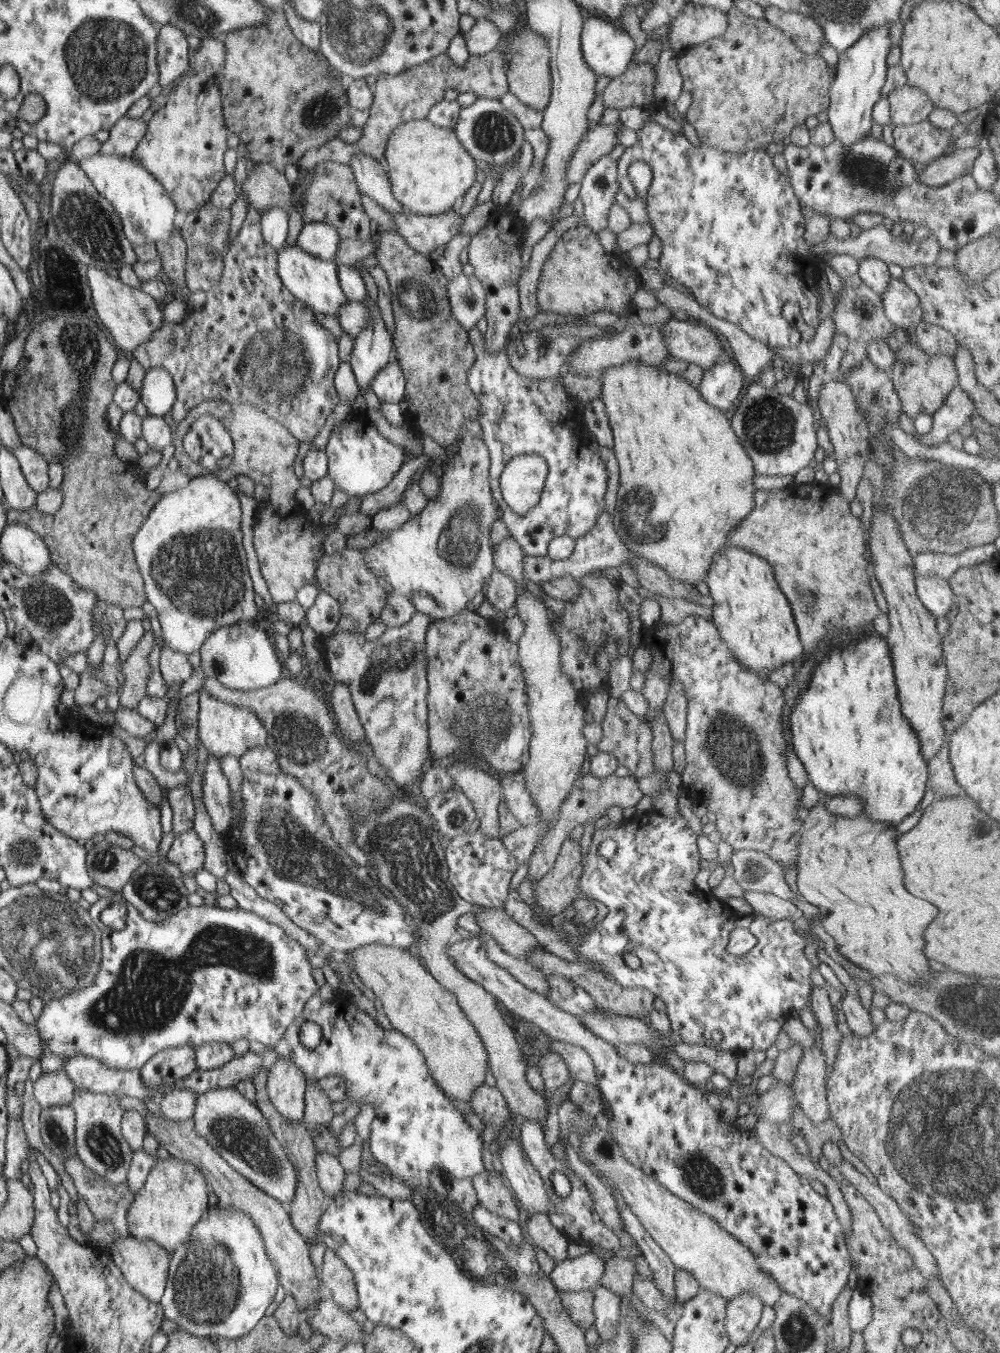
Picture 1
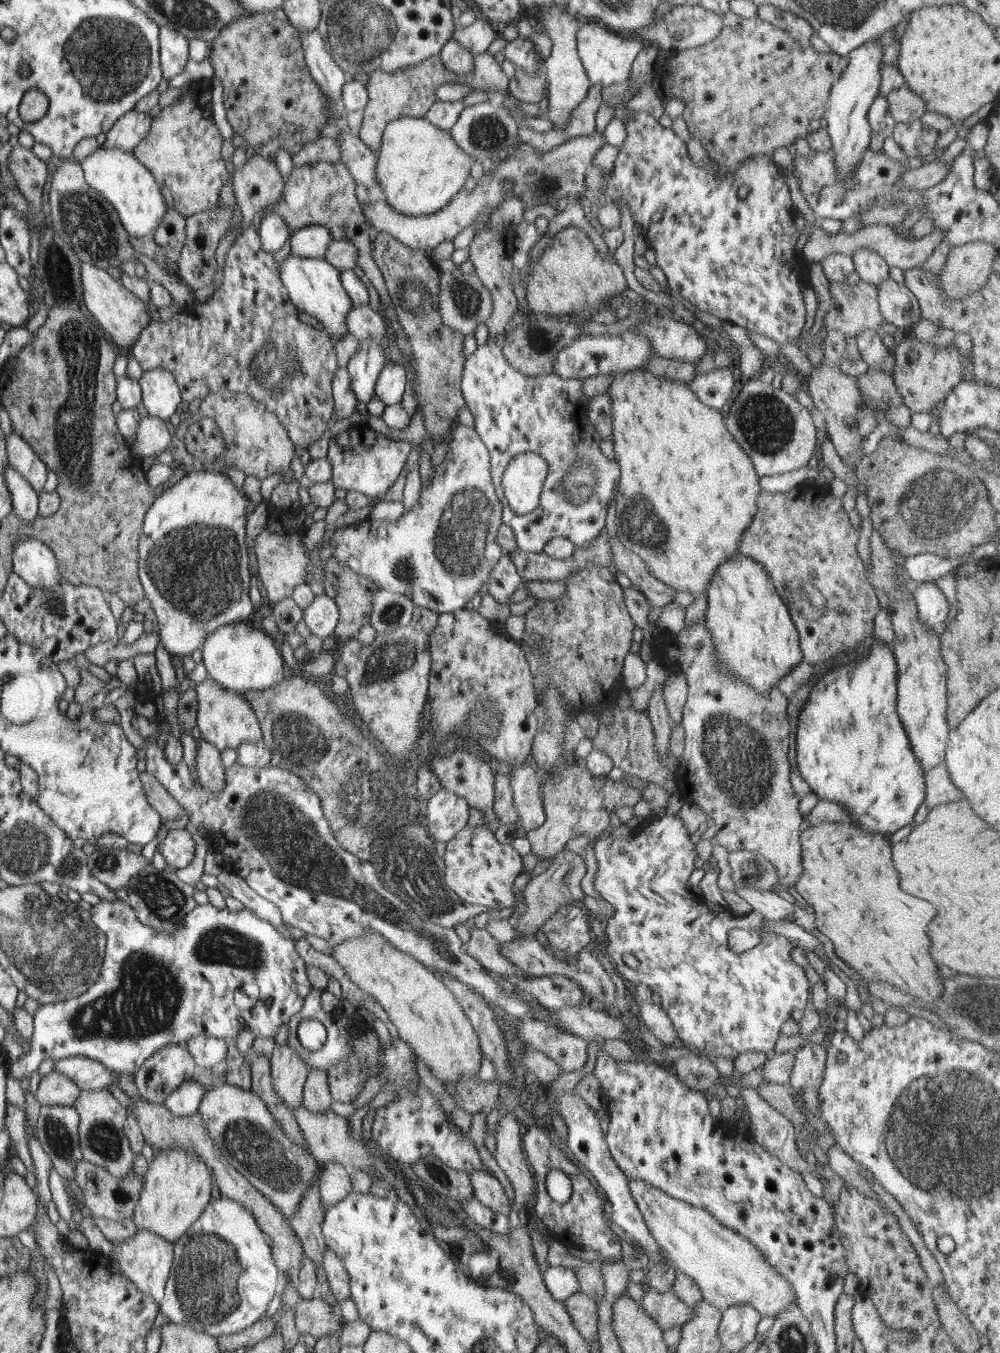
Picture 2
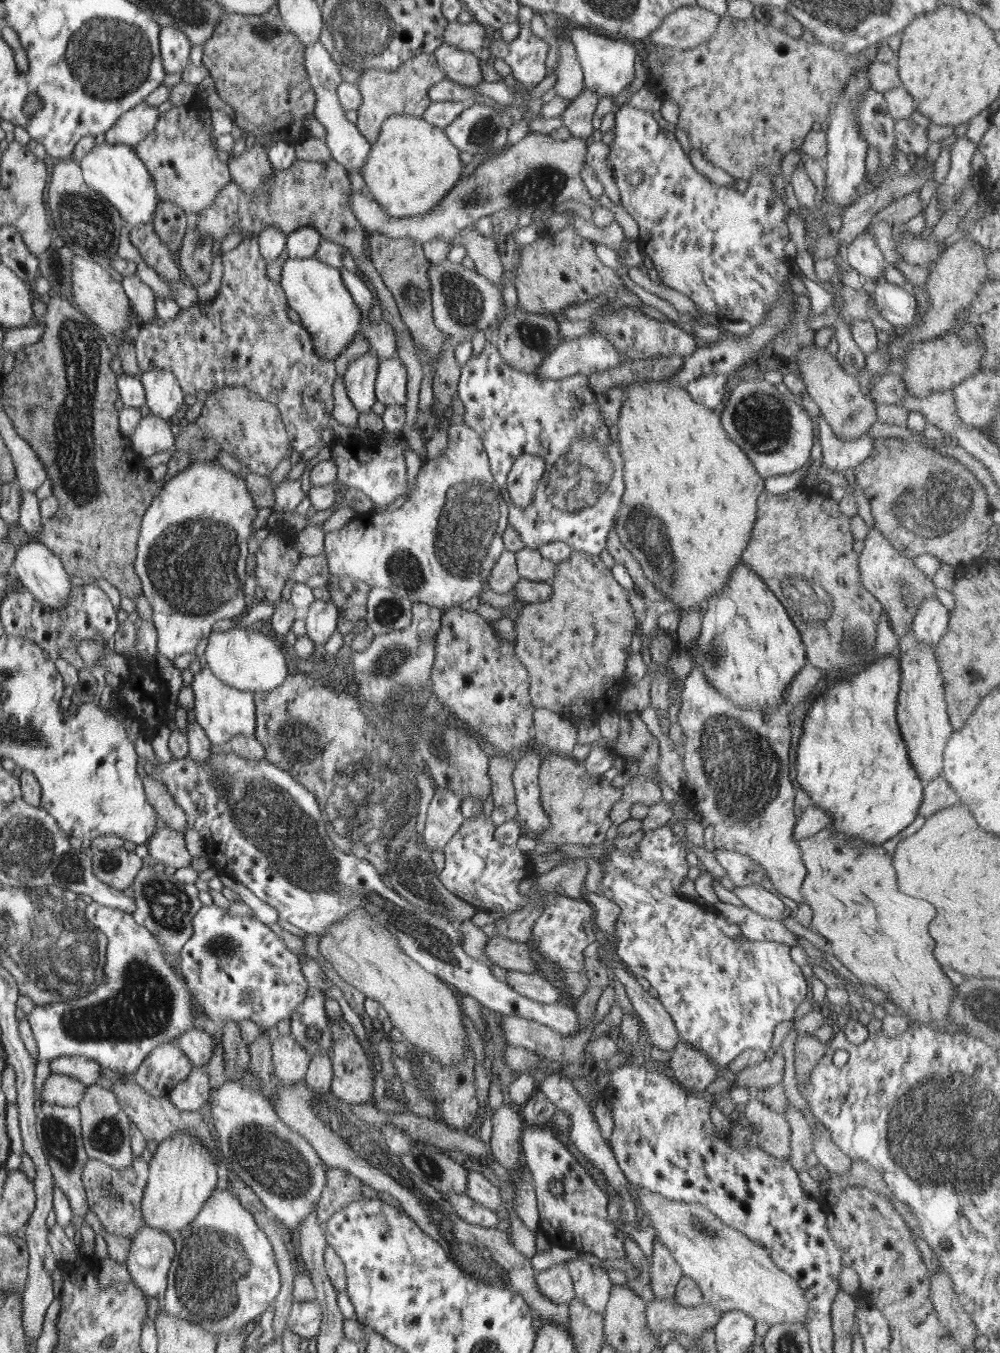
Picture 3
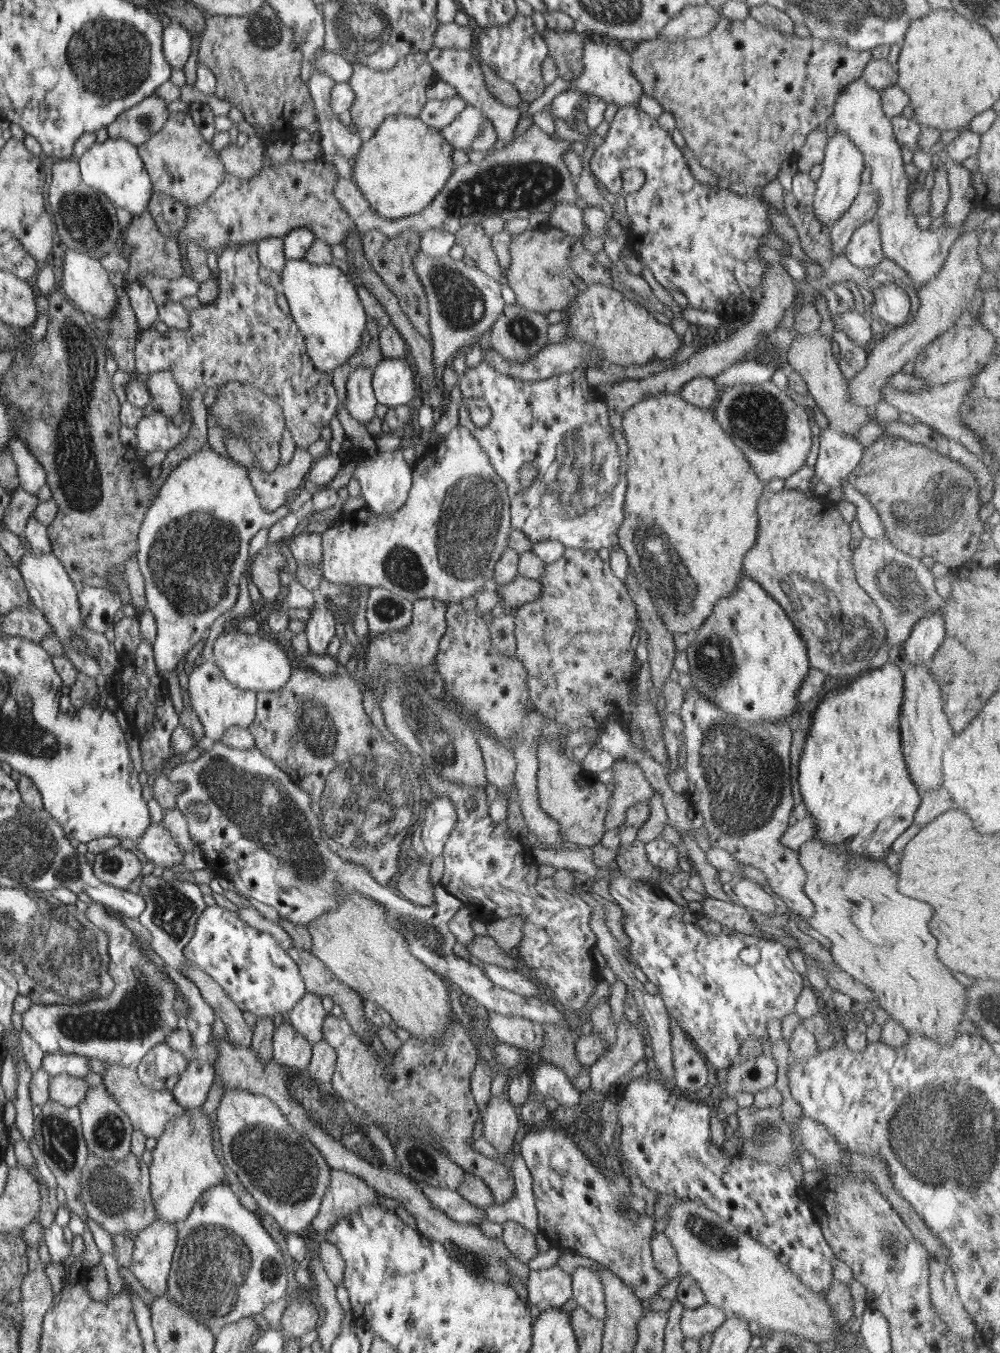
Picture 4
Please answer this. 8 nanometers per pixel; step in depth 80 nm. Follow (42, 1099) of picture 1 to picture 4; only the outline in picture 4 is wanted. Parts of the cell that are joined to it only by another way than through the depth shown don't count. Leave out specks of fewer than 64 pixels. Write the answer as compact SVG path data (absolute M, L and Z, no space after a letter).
M66 1073L51 1077L49 1087L49 1100L66 1107L79 1107L88 1095L86 1079Z

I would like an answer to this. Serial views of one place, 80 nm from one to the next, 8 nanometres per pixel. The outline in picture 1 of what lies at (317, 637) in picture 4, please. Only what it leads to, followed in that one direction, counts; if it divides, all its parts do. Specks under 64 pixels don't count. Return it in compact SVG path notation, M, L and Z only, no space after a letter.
M320 590L315 603L306 610L305 618L312 630L321 636L330 635L336 630L340 616L338 601L327 592Z

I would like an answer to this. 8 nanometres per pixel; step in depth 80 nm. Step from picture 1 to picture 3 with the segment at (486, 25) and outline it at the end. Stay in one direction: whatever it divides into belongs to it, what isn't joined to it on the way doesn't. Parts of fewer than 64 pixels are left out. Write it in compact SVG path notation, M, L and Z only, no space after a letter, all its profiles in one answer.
M450 21L442 36L444 36L444 44L450 44L459 50L475 54L479 53L487 44L486 28L476 21L471 21L468 25Z

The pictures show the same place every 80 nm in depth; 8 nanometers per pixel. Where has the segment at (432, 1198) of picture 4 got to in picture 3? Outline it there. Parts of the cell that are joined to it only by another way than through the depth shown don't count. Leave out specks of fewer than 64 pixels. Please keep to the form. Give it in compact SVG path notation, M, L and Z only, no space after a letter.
M443 1193L443 1196L454 1207L459 1217L470 1224L475 1224L485 1229L495 1228L501 1221L498 1214L492 1209L486 1208L472 1200L466 1193Z

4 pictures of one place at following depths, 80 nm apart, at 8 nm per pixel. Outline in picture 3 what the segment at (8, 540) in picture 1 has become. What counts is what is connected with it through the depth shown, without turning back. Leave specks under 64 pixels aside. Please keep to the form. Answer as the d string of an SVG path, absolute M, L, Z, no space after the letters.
M42 542L20 543L16 552L13 570L26 587L38 600L45 604L46 608L52 608L62 612L68 605L70 596L70 580L65 571L61 558L48 549Z

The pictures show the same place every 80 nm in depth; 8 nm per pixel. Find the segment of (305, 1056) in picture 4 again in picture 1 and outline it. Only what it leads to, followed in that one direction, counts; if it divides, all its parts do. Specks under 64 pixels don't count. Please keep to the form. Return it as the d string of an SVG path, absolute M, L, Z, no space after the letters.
M278 1058L276 1062L270 1066L267 1074L268 1098L272 1101L272 1107L278 1110L282 1118L290 1122L303 1122L305 1110L305 1089L308 1085L307 1076L293 1063L293 1060L286 1058Z

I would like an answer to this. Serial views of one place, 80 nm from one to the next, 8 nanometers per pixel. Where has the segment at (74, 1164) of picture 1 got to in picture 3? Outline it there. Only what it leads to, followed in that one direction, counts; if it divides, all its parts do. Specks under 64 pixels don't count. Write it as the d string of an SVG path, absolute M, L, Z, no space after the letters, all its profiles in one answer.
M139 1158L128 1168L114 1168L98 1159L85 1162L81 1181L87 1192L87 1201L110 1233L132 1238L146 1226L143 1202L149 1184L150 1161Z

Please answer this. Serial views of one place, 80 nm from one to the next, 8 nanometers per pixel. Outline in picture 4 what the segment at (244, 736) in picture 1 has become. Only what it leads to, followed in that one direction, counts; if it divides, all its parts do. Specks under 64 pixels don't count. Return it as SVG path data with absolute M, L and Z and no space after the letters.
M212 659L204 660L190 673L188 690L191 707L202 723L208 743L219 742L231 726L248 729L254 723L257 712L256 693L232 684Z

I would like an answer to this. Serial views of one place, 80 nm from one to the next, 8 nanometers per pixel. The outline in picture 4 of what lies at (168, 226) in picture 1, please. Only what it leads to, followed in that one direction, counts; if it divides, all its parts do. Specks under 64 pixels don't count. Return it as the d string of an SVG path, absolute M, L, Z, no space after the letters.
M108 138L105 142L95 142L88 151L76 160L81 167L81 176L87 185L105 194L118 208L130 214L143 214L148 209L154 192L153 181L137 146L124 139Z

